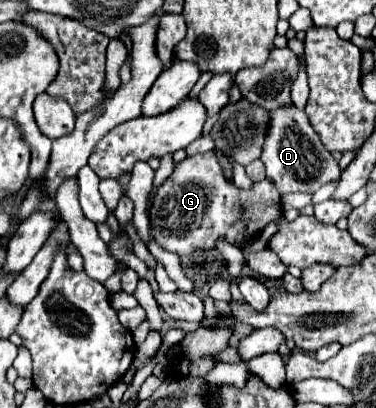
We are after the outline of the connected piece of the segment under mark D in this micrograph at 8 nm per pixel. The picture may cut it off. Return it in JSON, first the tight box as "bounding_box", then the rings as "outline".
{"bounding_box":[261,103,341,195],"outline":[[[289,103],[289,107],[277,107],[277,111],[267,111],[267,115],[271,115],[271,119],[267,119],[267,139],[263,143],[261,161],[265,163],[267,177],[277,183],[277,189],[283,195],[295,191],[315,193],[321,185],[339,179],[341,169],[337,161],[321,145],[319,135],[301,109]]]}

